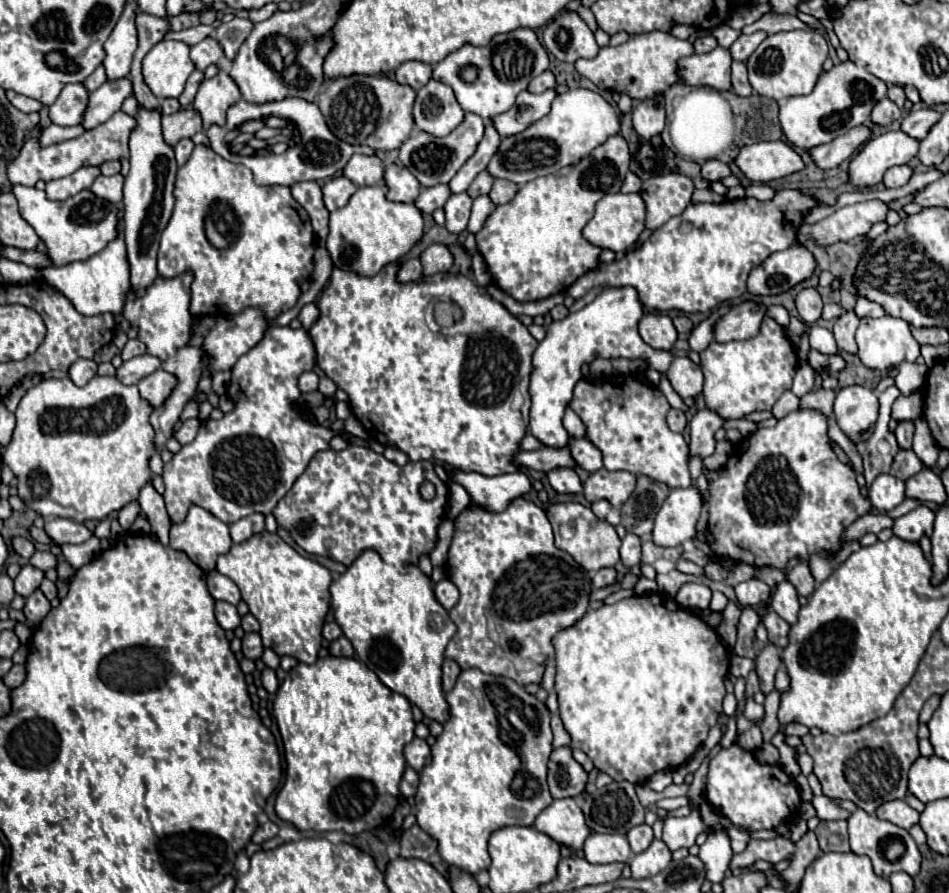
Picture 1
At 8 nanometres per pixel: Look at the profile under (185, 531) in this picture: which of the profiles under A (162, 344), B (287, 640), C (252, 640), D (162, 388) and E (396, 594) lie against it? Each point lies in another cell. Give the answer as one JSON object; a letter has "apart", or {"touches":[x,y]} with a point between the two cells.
{"A":"apart","B":{"touches":[221,554]},"C":"apart","D":"apart","E":"apart"}

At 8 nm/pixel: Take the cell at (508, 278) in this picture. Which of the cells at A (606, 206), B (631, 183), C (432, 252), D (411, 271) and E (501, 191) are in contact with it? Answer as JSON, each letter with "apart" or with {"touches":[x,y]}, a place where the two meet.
{"A":{"touches":[592,217]},"B":{"touches":[623,180]},"C":"apart","D":"apart","E":{"touches":[510,199]}}

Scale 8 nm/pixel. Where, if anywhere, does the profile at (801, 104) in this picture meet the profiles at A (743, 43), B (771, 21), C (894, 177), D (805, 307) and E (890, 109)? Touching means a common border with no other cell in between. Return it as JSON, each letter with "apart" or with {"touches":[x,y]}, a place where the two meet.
{"A":"apart","B":"apart","C":"apart","D":"apart","E":{"touches":[874,105]}}

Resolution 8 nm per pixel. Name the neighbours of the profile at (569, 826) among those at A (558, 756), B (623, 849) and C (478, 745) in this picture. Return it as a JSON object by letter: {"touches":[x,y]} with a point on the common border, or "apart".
{"A":{"touches":[565,797]},"B":{"touches":[585,840]},"C":{"touches":[541,811]}}

